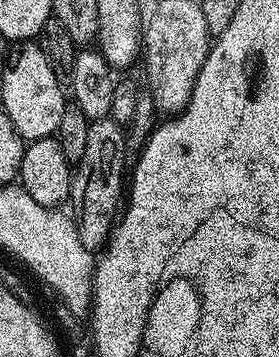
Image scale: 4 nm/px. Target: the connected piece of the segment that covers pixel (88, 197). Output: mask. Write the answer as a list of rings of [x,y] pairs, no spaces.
[[[111,117],[93,119],[88,128],[84,160],[76,164],[72,174],[69,201],[69,205],[74,206],[72,217],[78,224],[80,244],[84,244],[84,248],[91,252],[101,251],[105,247],[107,240],[110,239],[110,231],[119,217],[120,203],[124,198],[124,175],[128,170],[126,157],[128,151],[123,123],[115,122]]]

